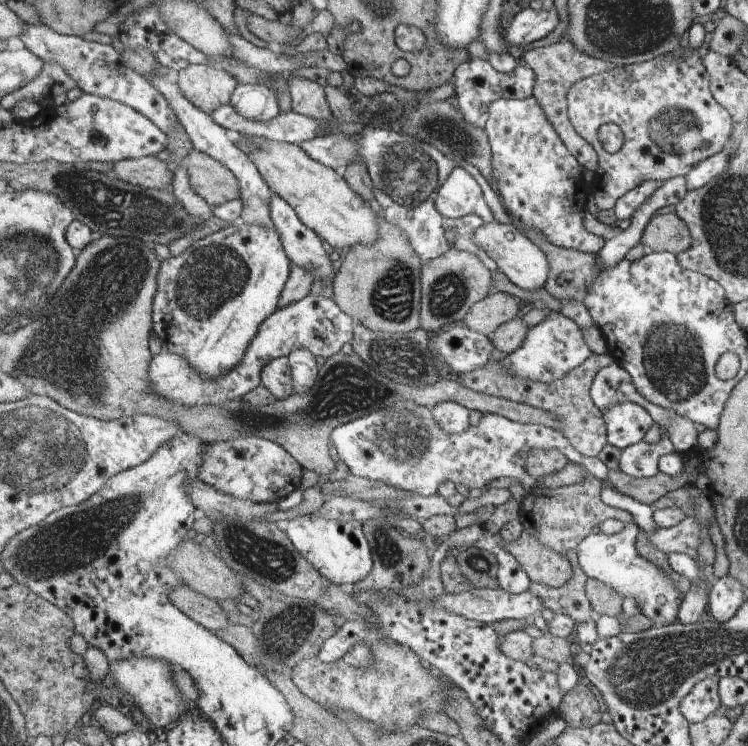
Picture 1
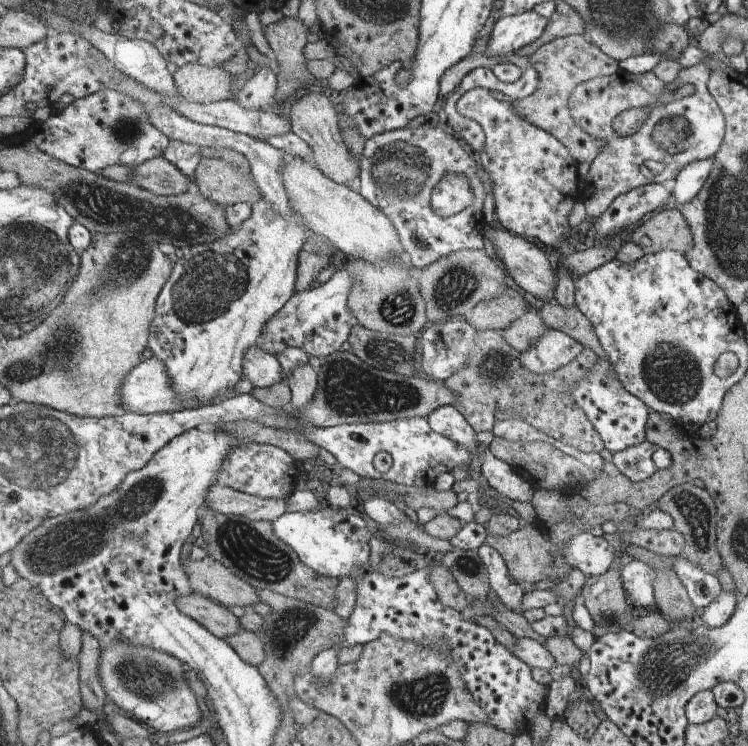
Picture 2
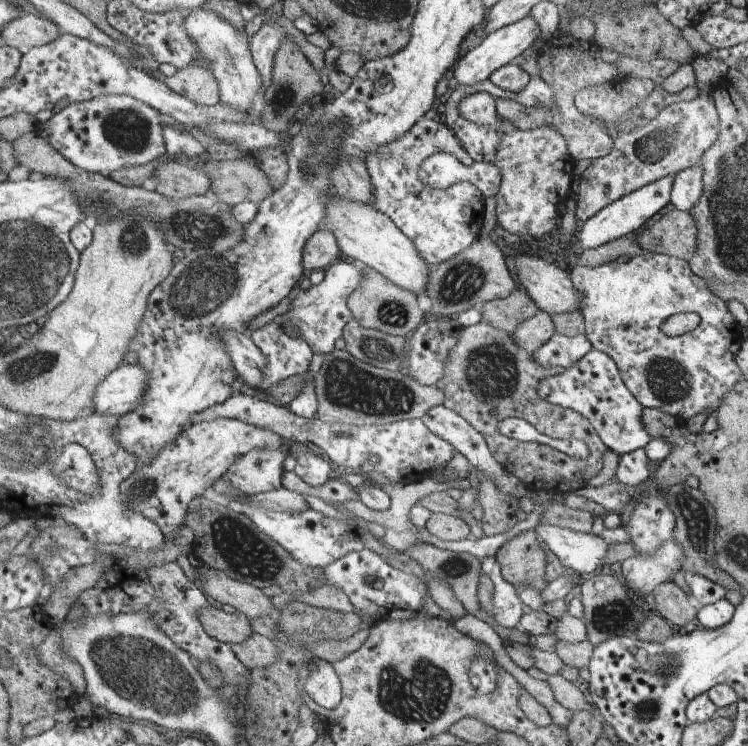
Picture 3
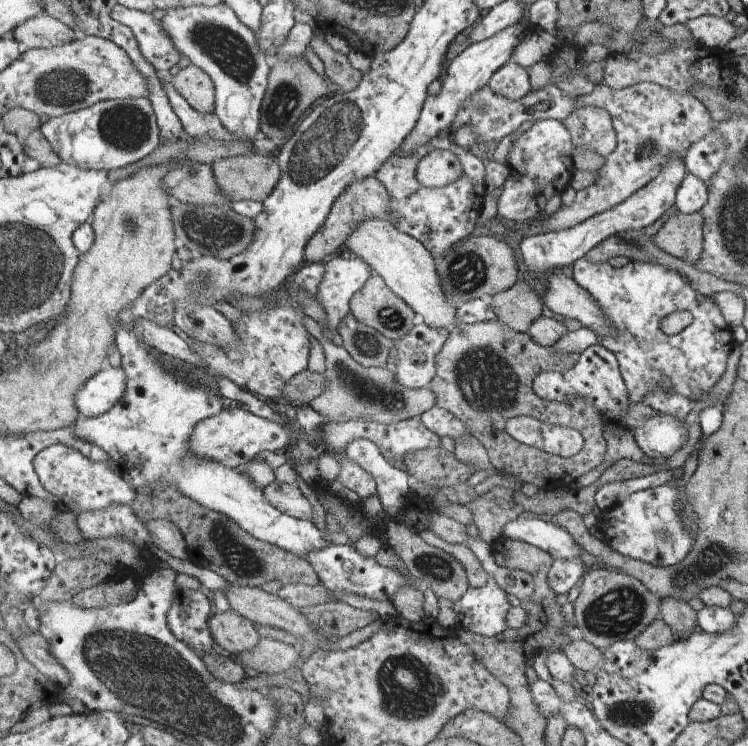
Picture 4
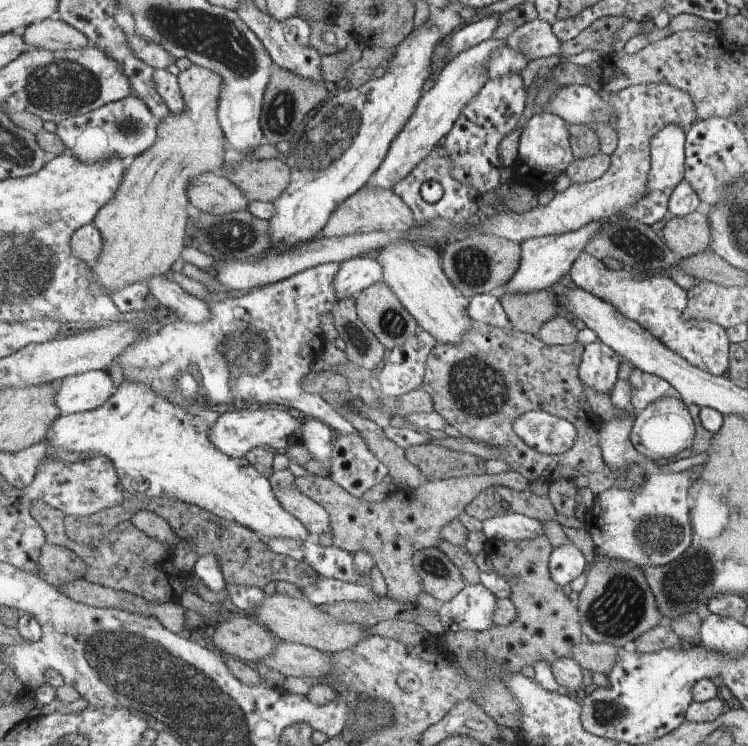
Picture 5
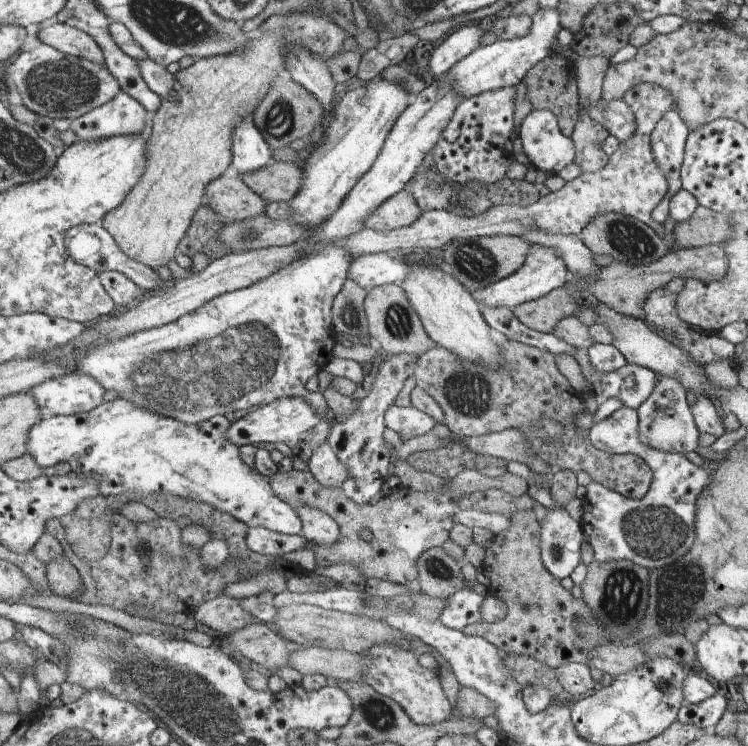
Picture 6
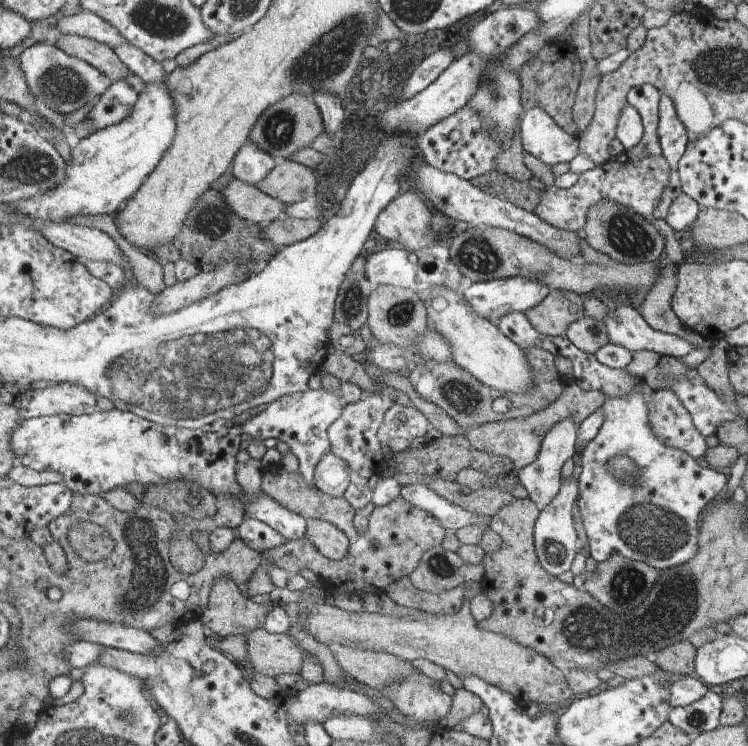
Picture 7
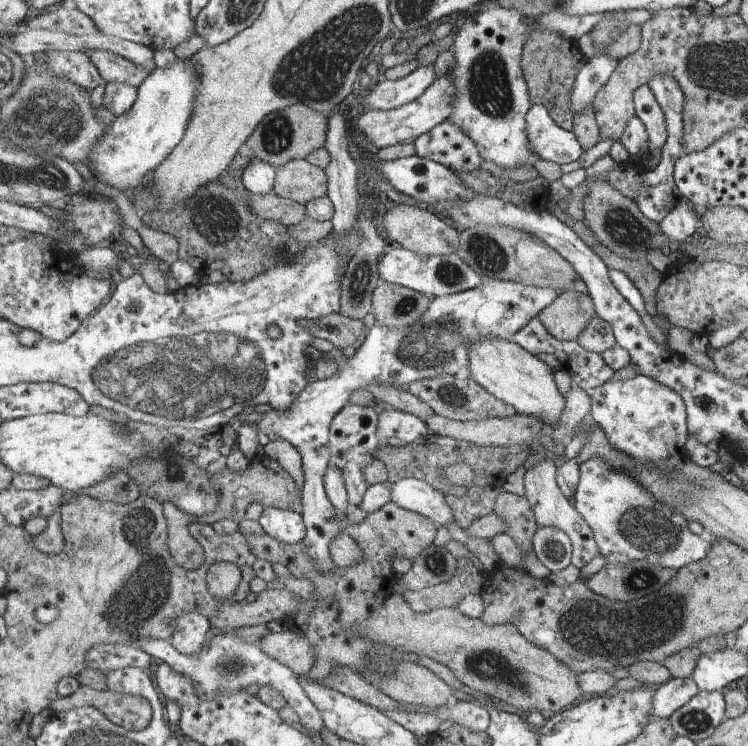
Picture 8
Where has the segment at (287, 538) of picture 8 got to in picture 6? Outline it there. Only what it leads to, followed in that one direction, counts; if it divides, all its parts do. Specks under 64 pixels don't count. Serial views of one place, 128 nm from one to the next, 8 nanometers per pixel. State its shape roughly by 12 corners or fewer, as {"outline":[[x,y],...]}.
{"outline":[[123,396],[41,420],[28,452],[103,496],[211,504],[303,535],[296,509],[228,440]]}

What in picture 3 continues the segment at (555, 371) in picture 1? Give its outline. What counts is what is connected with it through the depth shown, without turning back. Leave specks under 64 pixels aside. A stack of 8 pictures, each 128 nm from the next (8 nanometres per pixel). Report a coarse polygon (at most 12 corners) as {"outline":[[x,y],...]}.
{"outline":[[558,333],[534,354],[543,367],[569,369],[593,344]]}

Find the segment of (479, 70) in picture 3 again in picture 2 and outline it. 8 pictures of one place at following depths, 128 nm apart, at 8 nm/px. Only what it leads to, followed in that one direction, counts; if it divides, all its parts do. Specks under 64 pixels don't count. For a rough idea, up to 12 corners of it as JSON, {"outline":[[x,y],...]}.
{"outline":[[535,10],[501,17],[486,55],[535,42],[549,19]]}

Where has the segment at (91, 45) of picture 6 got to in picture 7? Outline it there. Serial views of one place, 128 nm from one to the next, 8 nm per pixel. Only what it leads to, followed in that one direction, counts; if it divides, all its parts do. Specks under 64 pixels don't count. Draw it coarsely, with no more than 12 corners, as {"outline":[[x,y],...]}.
{"outline":[[65,33],[55,45],[113,82],[129,68],[107,44]]}

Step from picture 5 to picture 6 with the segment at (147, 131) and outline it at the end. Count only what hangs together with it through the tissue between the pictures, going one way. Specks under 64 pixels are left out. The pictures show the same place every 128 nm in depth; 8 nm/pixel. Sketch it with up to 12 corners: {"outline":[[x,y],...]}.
{"outline":[[121,91],[73,120],[77,141],[139,135],[153,114]]}

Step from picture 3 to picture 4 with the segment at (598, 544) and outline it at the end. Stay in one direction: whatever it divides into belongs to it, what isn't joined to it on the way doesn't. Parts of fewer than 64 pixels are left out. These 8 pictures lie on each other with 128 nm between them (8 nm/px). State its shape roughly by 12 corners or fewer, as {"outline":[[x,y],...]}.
{"outline":[[521,514],[504,527],[549,552],[554,560],[575,559],[581,547],[565,528]]}

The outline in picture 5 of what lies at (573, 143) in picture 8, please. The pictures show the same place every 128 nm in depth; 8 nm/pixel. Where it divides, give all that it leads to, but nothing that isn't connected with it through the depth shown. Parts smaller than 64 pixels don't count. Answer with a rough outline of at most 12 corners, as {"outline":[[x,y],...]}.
{"outline":[[535,113],[511,181],[545,190],[575,161],[567,121]]}

